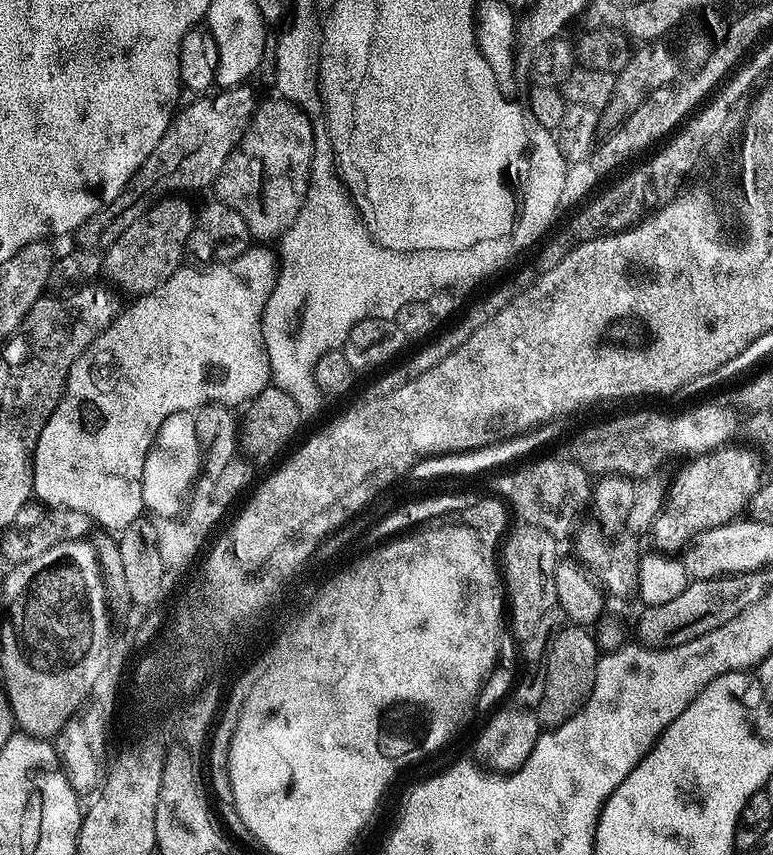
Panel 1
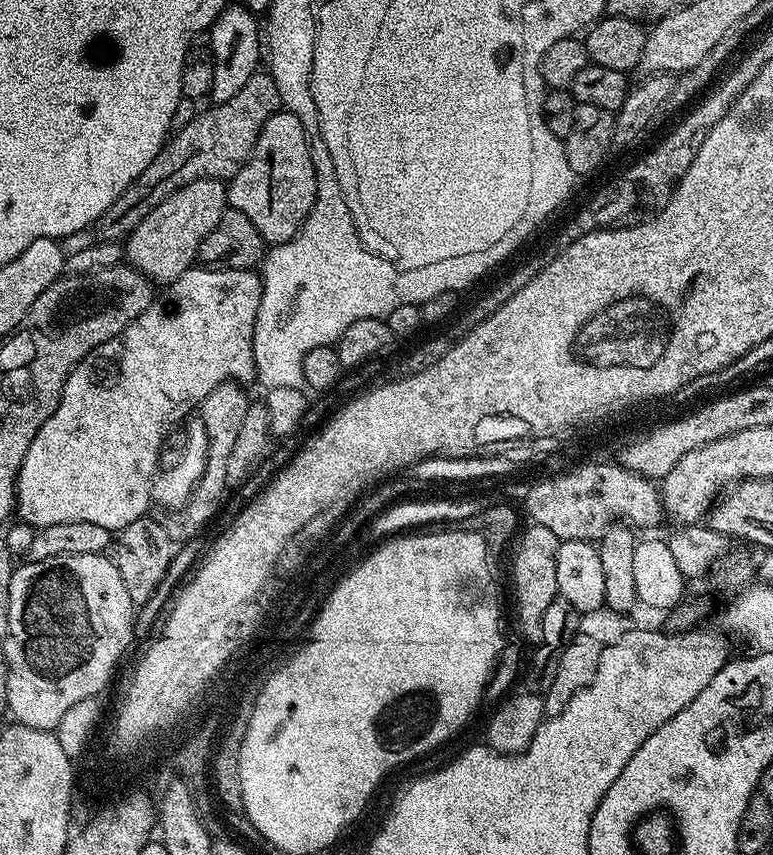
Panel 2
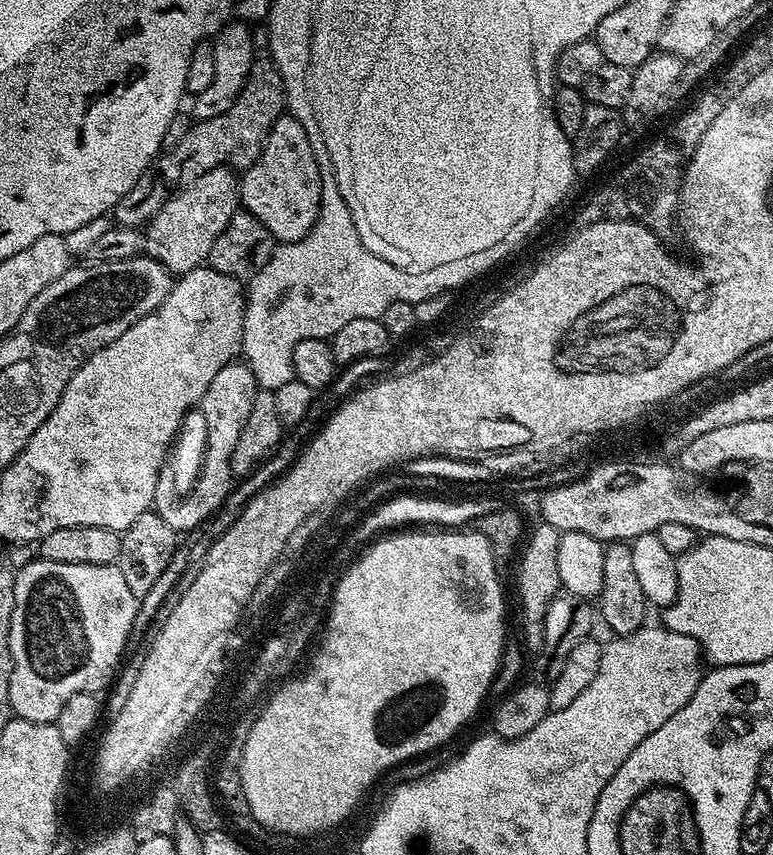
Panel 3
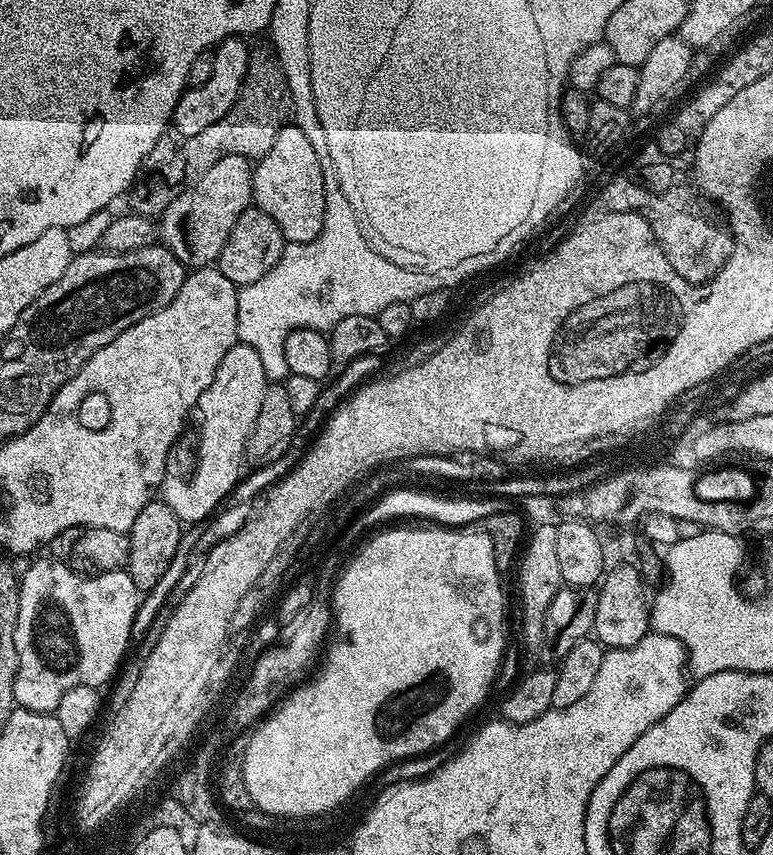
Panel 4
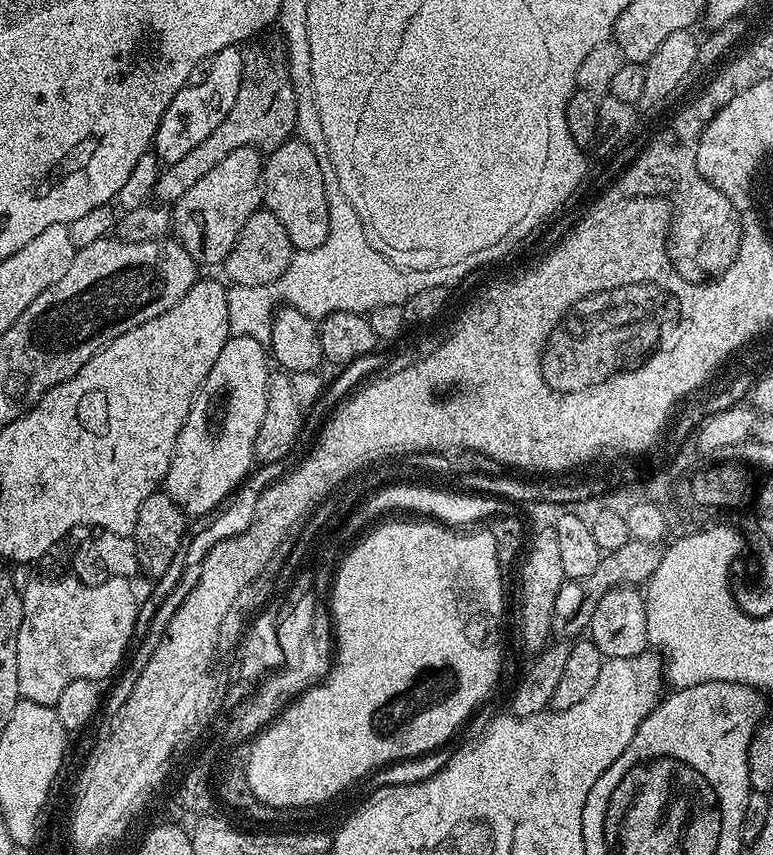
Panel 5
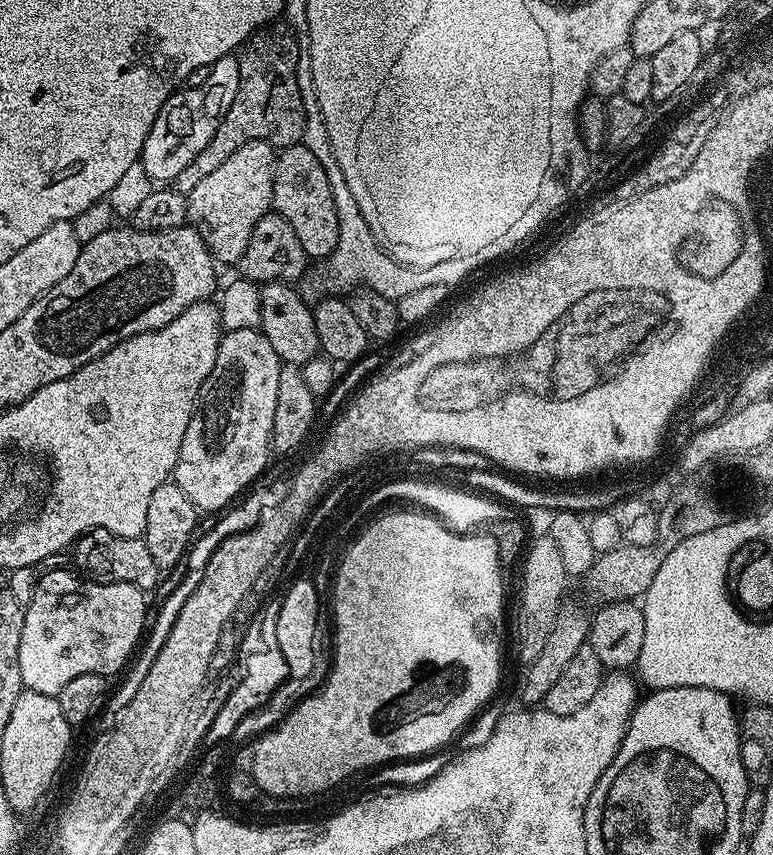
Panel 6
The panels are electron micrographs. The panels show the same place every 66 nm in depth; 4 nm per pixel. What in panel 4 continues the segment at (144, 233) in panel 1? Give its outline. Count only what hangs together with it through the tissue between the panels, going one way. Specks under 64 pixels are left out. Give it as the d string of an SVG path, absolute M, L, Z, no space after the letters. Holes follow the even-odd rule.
M230 154L210 170L206 170L183 192L166 206L163 216L158 220L158 236L163 247L169 248L184 263L185 269L195 270L215 265L222 254L222 246L226 246L226 238L230 238L230 230L234 230L234 222L253 203L252 169L253 161L244 156Z

